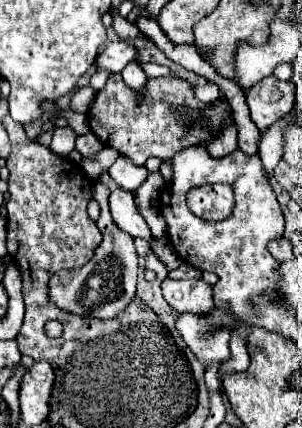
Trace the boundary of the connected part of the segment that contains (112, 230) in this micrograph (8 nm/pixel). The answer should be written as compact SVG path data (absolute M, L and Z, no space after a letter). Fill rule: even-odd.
M101 182L93 186L93 198L101 206L97 228L101 228L103 234L103 244L99 244L95 256L81 268L55 272L47 284L47 298L51 304L55 304L57 308L69 314L87 316L87 320L91 318L111 320L113 316L123 312L133 302L135 286L137 286L137 252L133 246L133 236L117 228L117 224L111 220L109 204L107 204L109 194L111 192Z

